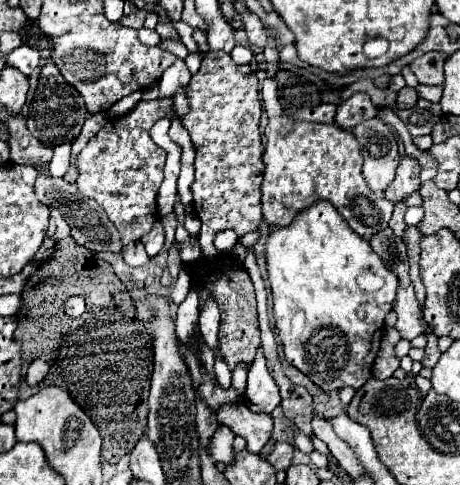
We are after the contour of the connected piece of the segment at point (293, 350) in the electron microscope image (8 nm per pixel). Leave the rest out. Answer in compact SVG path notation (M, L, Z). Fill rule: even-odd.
M327 200L313 204L311 208L307 208L307 212L301 212L287 228L273 228L269 232L269 238L267 238L267 272L269 272L271 292L273 292L273 312L275 312L275 320L277 320L277 330L279 330L279 338L283 342L283 348L285 348L287 362L293 364L297 370L301 370L307 378L311 378L323 392L341 390L345 386L351 386L355 390L361 388L371 378L369 370L375 364L377 352L381 348L381 338L383 338L383 332L385 332L385 316L387 316L387 312L393 310L393 300L395 300L395 292L397 292L397 276L391 270L387 270L387 266L373 252L369 242L365 242L361 236L355 236L355 232L351 232L351 228L347 228L347 222L343 220L343 216L339 216L339 212L335 212L335 206L327 204ZM323 328L333 328L333 338L337 338L337 346L305 348L305 344L313 342L311 338L317 336L317 332L323 330Z

